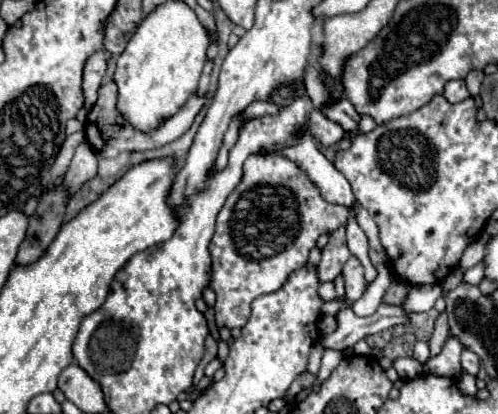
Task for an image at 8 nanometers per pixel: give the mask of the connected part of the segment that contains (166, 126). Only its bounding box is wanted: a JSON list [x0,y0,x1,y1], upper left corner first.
[85,81,205,159]

